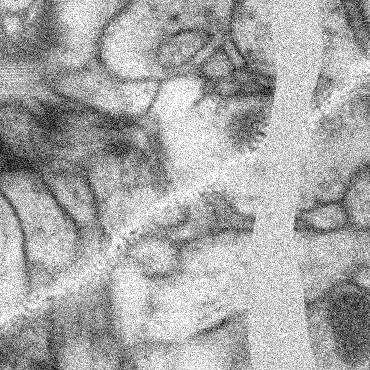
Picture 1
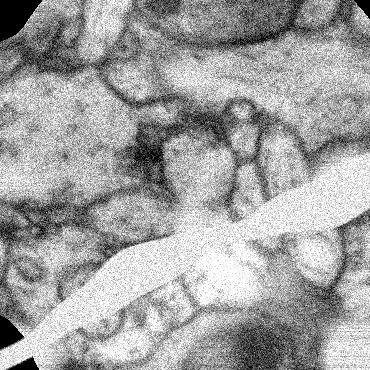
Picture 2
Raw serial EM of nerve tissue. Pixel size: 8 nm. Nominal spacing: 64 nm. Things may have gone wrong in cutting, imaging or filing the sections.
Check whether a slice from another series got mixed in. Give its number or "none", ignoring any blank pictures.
none

